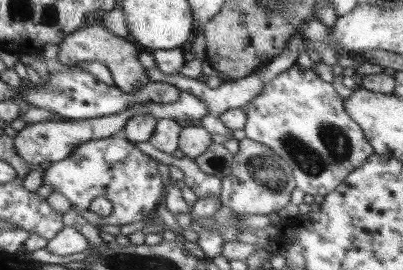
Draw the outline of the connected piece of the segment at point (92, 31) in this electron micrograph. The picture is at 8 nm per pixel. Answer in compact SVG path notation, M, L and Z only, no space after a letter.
M94 23L91 26L86 26L86 29L71 33L61 41L58 47L58 59L64 66L75 66L84 61L101 62L108 67L115 86L124 90L126 93L132 93L148 85L149 77L146 75L146 70L142 67L142 63L138 59L142 49L137 44L126 40L126 38L114 35L103 25L96 25Z

